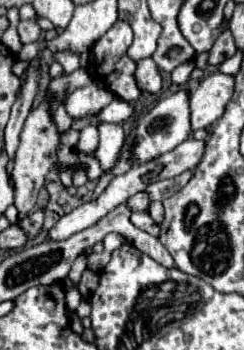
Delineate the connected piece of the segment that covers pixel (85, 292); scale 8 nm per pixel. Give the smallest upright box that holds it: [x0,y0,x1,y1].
[78,269,98,297]

